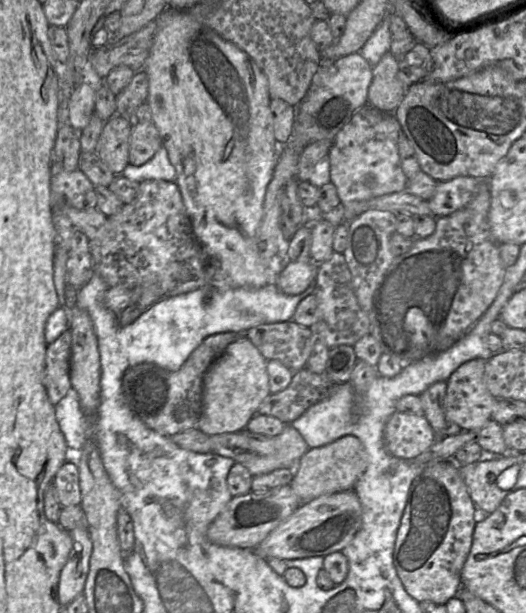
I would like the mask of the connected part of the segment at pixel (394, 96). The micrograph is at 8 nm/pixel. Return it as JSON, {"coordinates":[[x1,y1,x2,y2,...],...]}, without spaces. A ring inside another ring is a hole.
{"coordinates":[[389,51,373,67,373,80,368,90,368,104,387,113,394,113,407,88,398,78,398,62]]}

